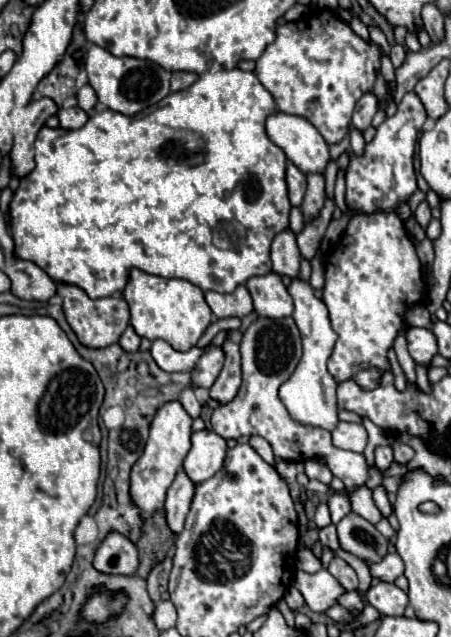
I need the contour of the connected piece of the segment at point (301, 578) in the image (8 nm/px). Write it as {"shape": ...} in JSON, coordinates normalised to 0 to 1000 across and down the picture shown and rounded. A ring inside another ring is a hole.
{"shape":[[[732,862],[716,863],[712,874],[714,892],[707,898],[685,901],[685,898],[659,895],[650,901],[645,917],[672,932],[681,951],[694,961],[721,961],[729,951],[747,948],[747,936],[765,929],[756,923],[756,917],[727,898],[738,874],[741,868]]]}

